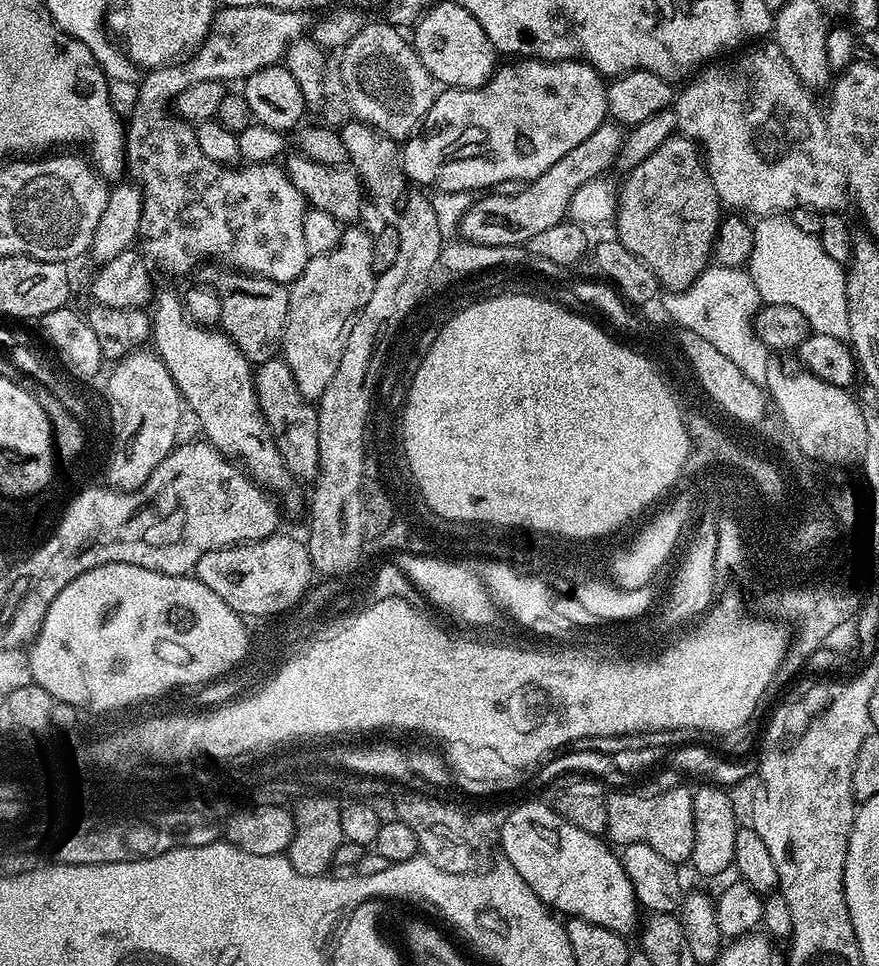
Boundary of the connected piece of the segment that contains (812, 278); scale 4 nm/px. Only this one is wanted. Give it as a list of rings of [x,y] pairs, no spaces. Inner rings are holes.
[[[791,215],[762,216],[755,221],[752,229],[752,253],[748,259],[746,271],[752,277],[753,284],[764,304],[790,306],[798,310],[798,314],[802,314],[802,318],[815,335],[847,341],[848,307],[846,306],[845,267],[826,254],[819,236],[805,234],[802,230],[798,230],[798,226],[794,226]]]

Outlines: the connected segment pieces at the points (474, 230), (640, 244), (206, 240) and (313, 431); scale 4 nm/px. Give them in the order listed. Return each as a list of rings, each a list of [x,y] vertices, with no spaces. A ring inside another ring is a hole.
[[[605,122],[586,138],[586,142],[578,142],[566,158],[560,158],[546,174],[538,179],[525,183],[521,192],[513,196],[496,196],[500,194],[484,194],[477,204],[463,209],[459,222],[459,235],[470,243],[484,243],[486,246],[500,244],[527,245],[534,234],[542,234],[555,228],[568,215],[570,198],[591,180],[599,180],[605,175],[608,167],[615,165],[623,150],[626,132],[615,122]]]
[[[673,134],[624,177],[624,188],[622,184],[616,201],[615,239],[651,270],[661,289],[669,293],[687,290],[709,267],[722,219],[722,205],[708,176],[701,149],[696,141]]]
[[[266,6],[221,7],[212,20],[208,36],[195,52],[183,62],[151,69],[139,81],[132,121],[129,119],[126,124],[126,172],[141,190],[141,222],[136,230],[138,248],[155,267],[157,264],[168,272],[188,272],[205,260],[215,260],[287,285],[296,280],[308,264],[310,254],[303,237],[308,204],[283,167],[271,162],[238,168],[212,160],[201,150],[193,125],[174,114],[170,107],[176,96],[192,84],[200,80],[220,80],[224,68],[255,70],[277,63],[278,58],[283,58],[309,31],[308,16],[307,11],[283,12],[281,8]]]
[[[273,358],[256,364],[254,379],[258,406],[268,423],[272,440],[276,443],[278,454],[284,459],[288,473],[297,481],[315,481],[318,468],[317,405],[307,400],[302,390],[298,390],[294,382],[294,374],[290,374],[290,366],[283,358]]]

